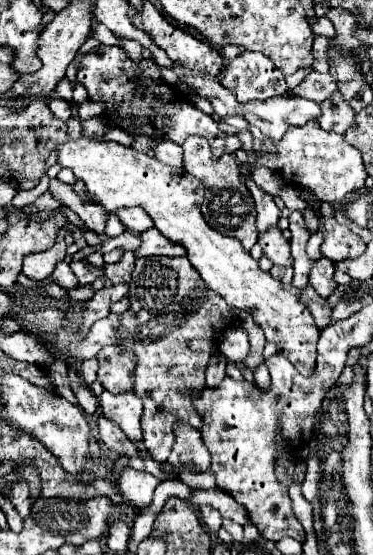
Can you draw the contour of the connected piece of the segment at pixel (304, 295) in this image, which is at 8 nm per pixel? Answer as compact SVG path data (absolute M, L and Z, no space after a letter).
M312 286L302 288L298 300L300 300L300 302L310 310L310 314L316 318L316 326L318 326L318 328L324 328L324 326L330 324L330 320L328 320L328 314L330 314L328 310L330 310L330 308L324 308L324 300L314 292Z

